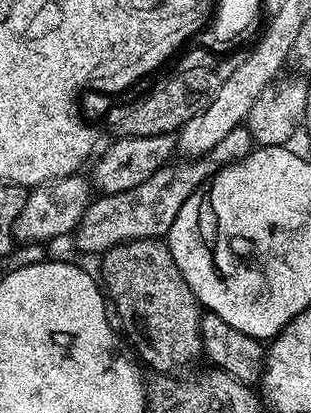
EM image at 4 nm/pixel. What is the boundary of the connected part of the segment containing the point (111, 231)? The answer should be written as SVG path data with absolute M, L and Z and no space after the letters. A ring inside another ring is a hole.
M247 126L235 127L213 151L199 157L188 157L184 163L169 162L150 181L142 181L142 185L134 185L128 193L101 194L88 204L86 213L78 221L74 232L76 248L80 253L99 256L117 247L119 243L129 243L131 239L163 240L174 225L174 217L178 217L178 209L191 195L197 194L200 188L228 163L236 163L254 150L254 144Z

